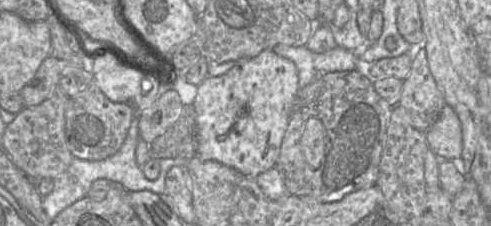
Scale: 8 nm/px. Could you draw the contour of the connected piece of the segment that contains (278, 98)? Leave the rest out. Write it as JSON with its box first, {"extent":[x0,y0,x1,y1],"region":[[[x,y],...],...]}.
{"extent":[193,50,299,179],"region":[[[265,50],[247,61],[237,61],[225,74],[206,77],[199,85],[193,102],[198,132],[197,157],[214,160],[256,179],[261,173],[275,168],[286,132],[289,116],[299,91],[296,65],[273,50]]]}

